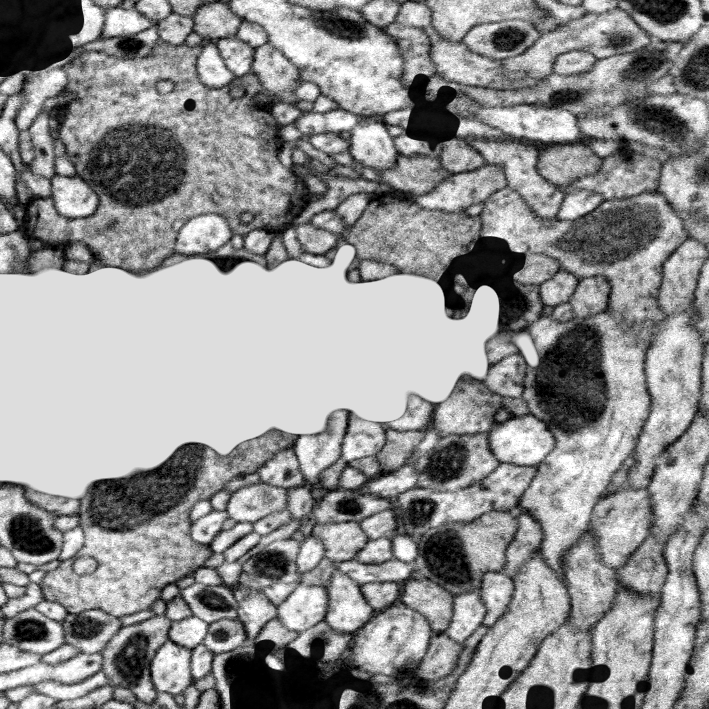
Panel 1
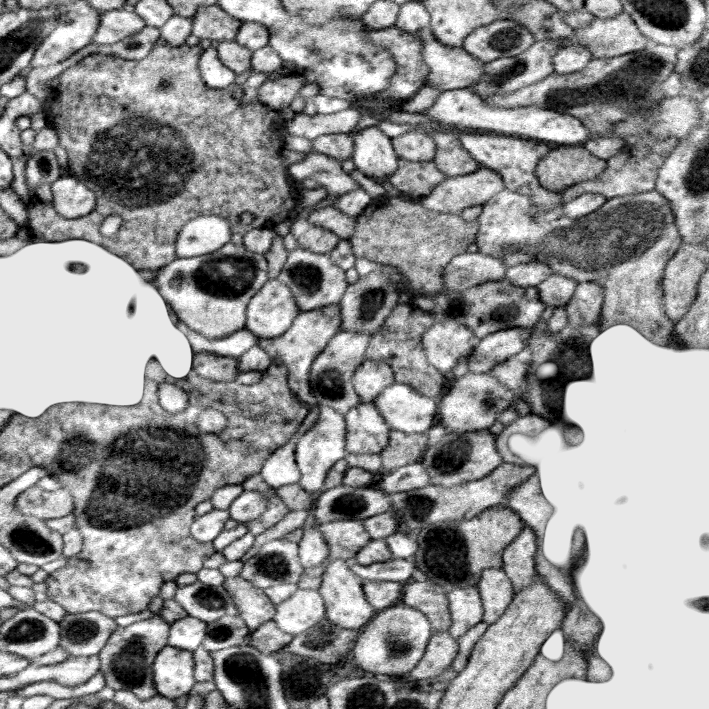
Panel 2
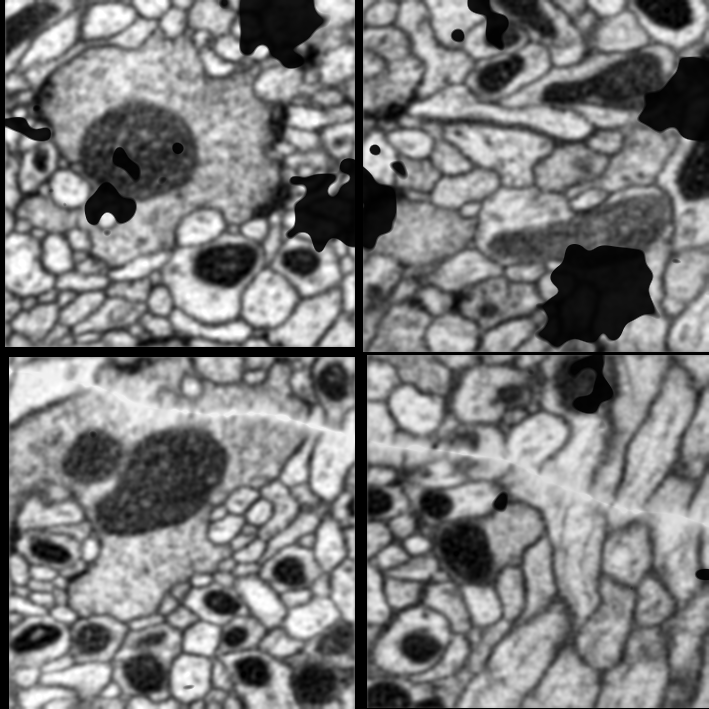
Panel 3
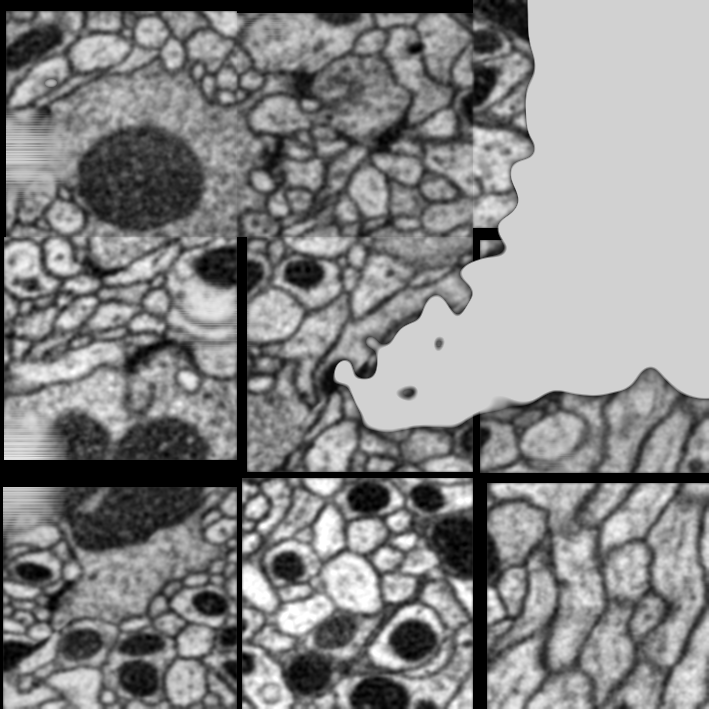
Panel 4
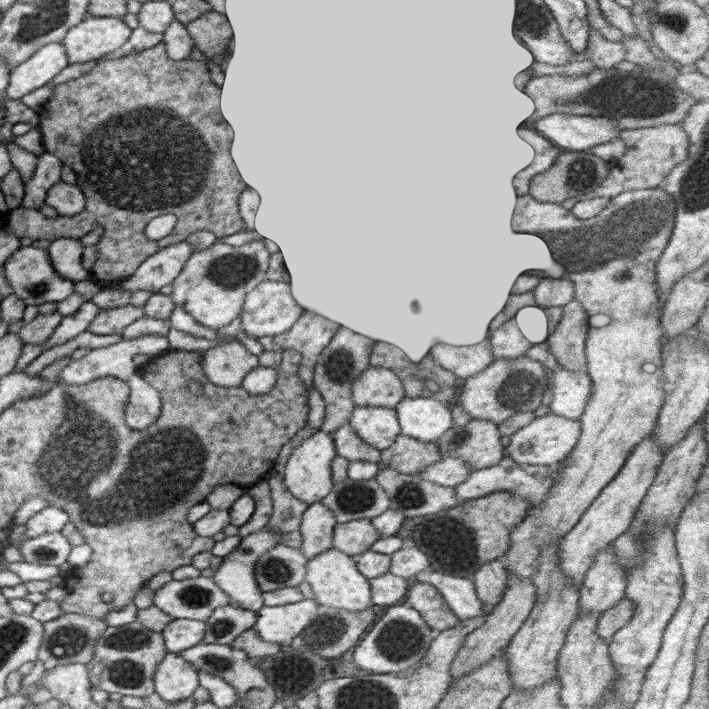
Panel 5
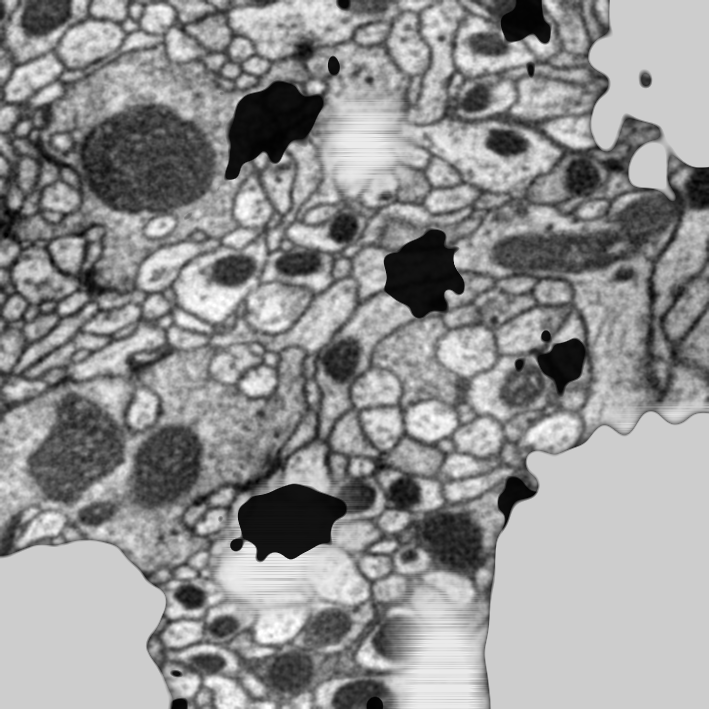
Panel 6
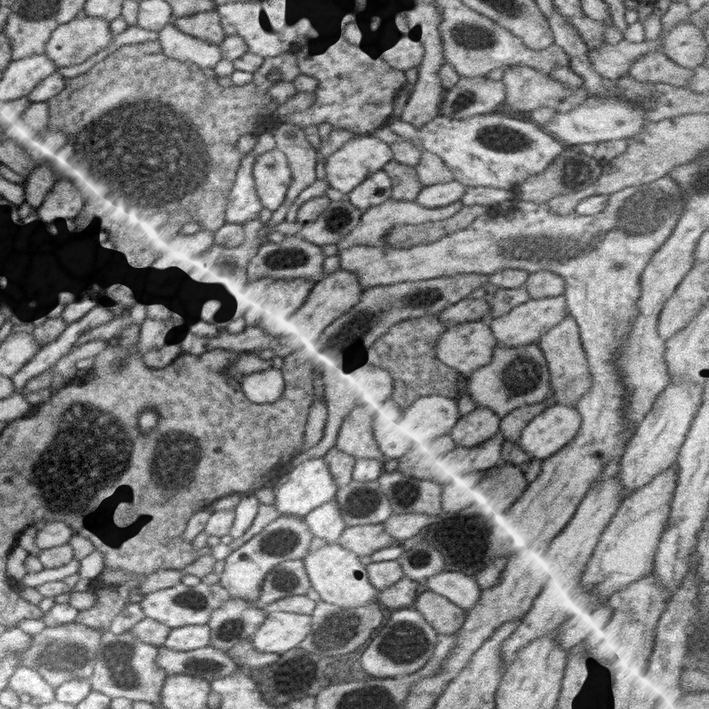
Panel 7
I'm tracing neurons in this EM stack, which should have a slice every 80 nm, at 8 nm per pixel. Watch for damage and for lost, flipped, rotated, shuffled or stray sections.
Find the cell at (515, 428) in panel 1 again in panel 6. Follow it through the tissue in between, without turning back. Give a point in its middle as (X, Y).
(551, 439)

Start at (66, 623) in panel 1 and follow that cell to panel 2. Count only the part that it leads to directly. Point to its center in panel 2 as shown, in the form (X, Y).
(85, 634)

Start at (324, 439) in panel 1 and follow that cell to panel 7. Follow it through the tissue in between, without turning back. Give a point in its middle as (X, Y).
(310, 485)

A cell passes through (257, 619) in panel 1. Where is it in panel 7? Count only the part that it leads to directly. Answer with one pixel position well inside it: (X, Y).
(286, 538)

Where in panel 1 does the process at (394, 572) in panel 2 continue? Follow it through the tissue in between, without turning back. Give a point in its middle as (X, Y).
(394, 572)

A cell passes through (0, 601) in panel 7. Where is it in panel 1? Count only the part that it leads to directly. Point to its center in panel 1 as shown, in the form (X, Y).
(136, 494)

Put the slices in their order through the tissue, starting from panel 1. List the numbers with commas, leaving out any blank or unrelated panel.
1, 2, 3, 4, 5, 6, 7

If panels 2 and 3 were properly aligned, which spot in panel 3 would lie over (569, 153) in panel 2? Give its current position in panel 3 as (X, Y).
(569, 148)

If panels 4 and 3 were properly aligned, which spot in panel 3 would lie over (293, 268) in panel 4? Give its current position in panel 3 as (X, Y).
(289, 252)

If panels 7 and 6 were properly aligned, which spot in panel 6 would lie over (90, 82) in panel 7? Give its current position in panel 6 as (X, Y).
(96, 88)

